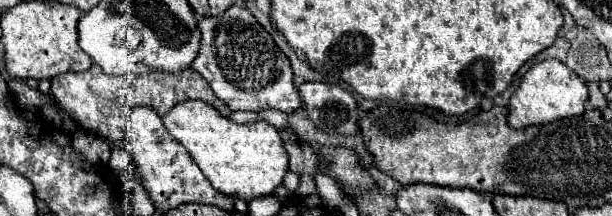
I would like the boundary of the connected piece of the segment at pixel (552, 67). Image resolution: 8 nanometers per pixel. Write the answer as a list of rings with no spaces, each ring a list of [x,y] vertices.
[[[549,58],[541,64],[535,64],[523,76],[521,86],[511,96],[511,102],[509,102],[509,124],[513,124],[513,128],[527,128],[533,124],[573,118],[573,116],[579,116],[581,112],[585,112],[587,100],[589,100],[589,88],[585,84],[585,80],[581,80],[563,62]]]

